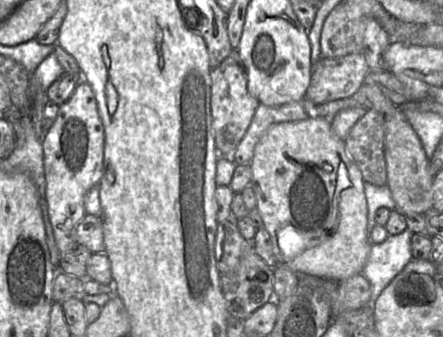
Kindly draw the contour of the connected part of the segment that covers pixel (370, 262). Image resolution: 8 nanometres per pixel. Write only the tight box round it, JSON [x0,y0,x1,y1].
[361,229,414,307]

